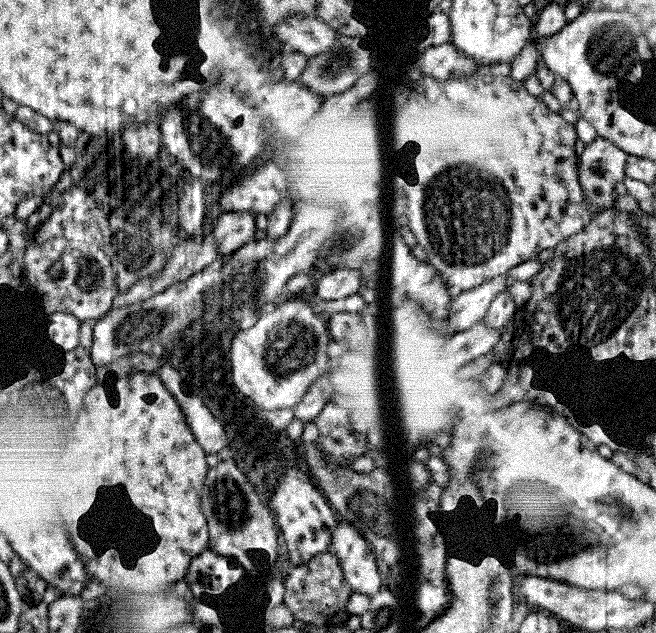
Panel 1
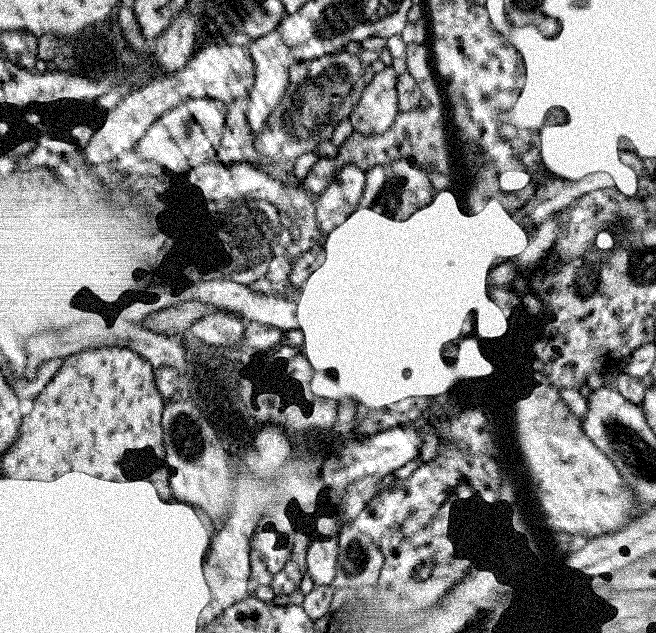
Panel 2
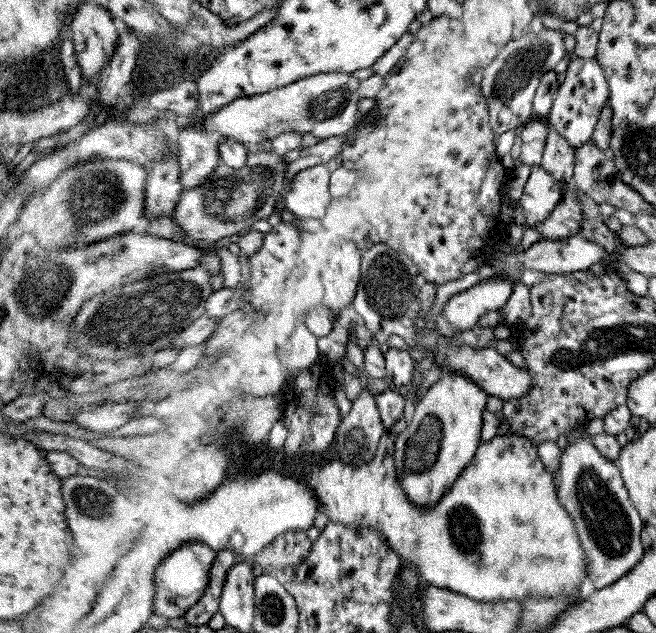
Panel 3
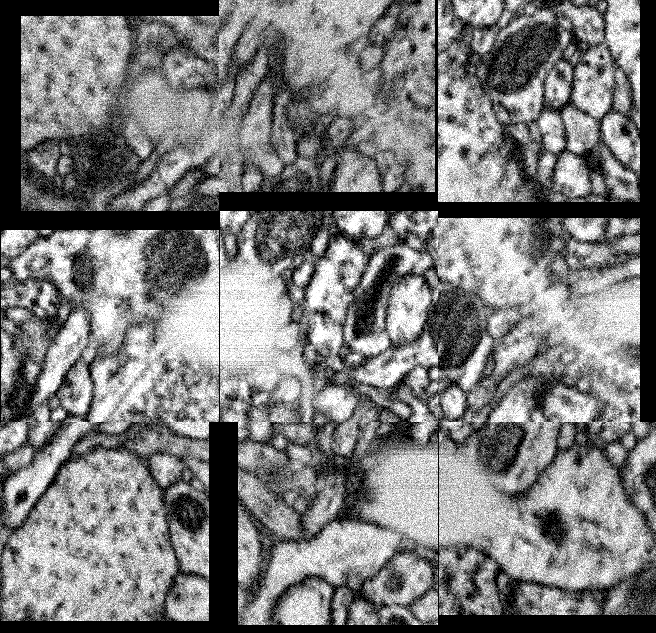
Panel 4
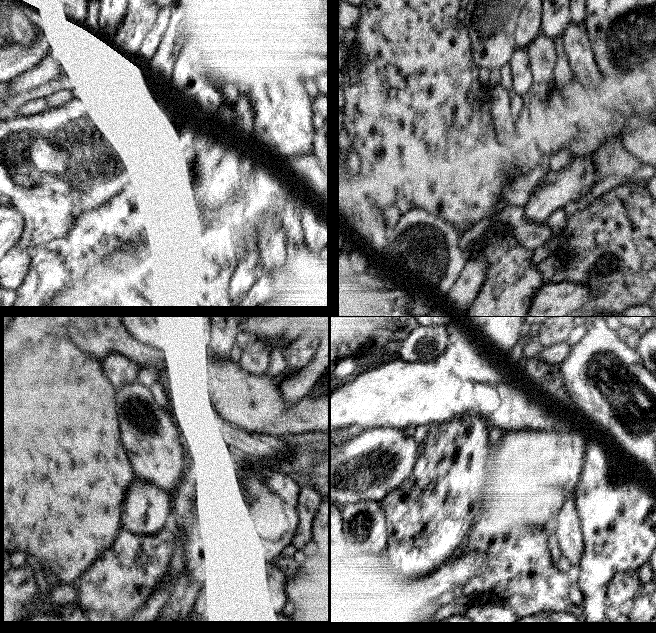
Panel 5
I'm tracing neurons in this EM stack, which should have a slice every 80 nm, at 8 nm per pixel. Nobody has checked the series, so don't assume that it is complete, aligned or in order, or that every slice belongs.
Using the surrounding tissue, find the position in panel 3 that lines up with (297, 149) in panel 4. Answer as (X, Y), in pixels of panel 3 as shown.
(246, 150)

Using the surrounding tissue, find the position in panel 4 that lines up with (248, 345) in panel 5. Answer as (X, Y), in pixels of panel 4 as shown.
(290, 434)

